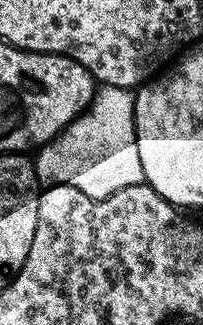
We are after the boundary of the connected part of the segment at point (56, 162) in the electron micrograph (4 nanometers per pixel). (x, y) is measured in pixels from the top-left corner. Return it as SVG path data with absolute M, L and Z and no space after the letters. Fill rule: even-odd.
M102 85L82 116L37 150L36 168L39 182L71 185L97 201L124 187L143 184L134 130L134 93Z

